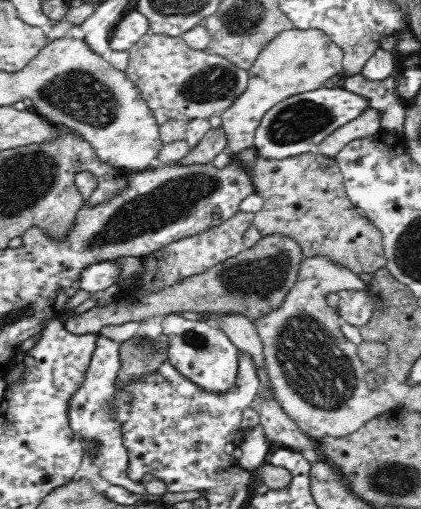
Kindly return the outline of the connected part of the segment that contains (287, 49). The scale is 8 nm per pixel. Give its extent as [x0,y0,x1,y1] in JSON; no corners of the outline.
[221,27,342,168]

